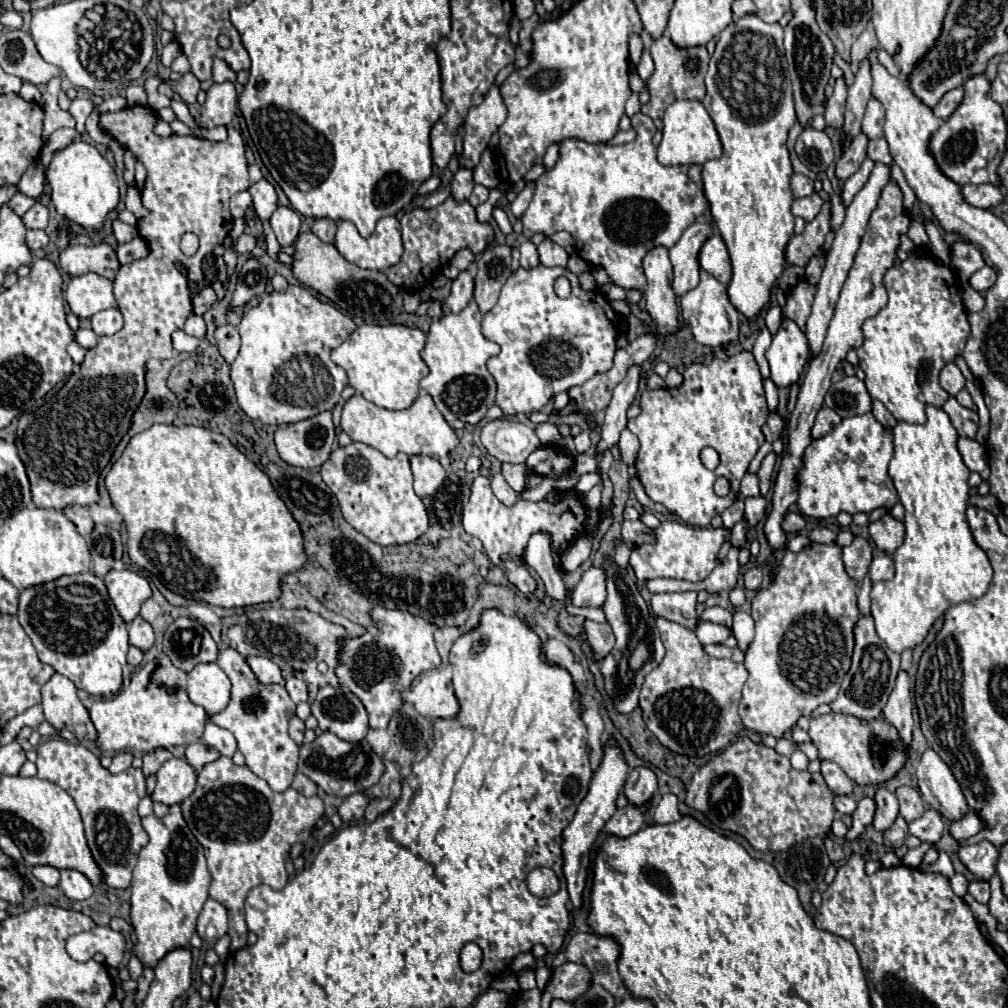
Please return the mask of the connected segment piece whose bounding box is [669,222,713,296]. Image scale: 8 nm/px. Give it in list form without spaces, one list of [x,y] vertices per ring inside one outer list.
[[[709,222],[691,224],[681,240],[669,250],[671,266],[673,266],[673,288],[677,296],[683,296],[691,288],[699,284],[699,250],[705,240],[713,234],[713,226]]]

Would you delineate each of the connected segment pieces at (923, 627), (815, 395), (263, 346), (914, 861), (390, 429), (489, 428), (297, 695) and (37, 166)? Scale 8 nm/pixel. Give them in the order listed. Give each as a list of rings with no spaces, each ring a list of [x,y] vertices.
[[[927,406],[925,424],[897,422],[893,428],[895,454],[889,462],[889,476],[897,488],[901,504],[905,506],[905,542],[893,554],[895,576],[889,582],[875,582],[871,590],[871,614],[879,632],[879,638],[897,654],[905,648],[915,648],[921,644],[937,618],[943,616],[947,608],[965,600],[981,598],[993,578],[993,568],[985,552],[975,544],[969,530],[965,508],[969,500],[969,468],[965,466],[957,450],[957,432],[943,408]]]
[[[889,182],[883,192],[881,192],[881,198],[879,198],[879,204],[877,208],[873,210],[871,214],[871,220],[867,224],[867,230],[865,230],[865,236],[861,240],[861,246],[859,246],[859,252],[855,256],[855,264],[847,276],[847,282],[841,290],[841,296],[839,296],[839,302],[837,302],[837,308],[835,308],[835,314],[833,314],[833,320],[829,324],[829,330],[827,330],[827,336],[825,336],[825,342],[823,342],[823,348],[821,352],[809,362],[809,368],[807,368],[807,374],[801,382],[801,392],[797,396],[797,402],[795,402],[795,408],[789,416],[789,432],[787,432],[787,452],[781,460],[781,468],[777,472],[777,480],[775,480],[775,486],[773,486],[773,506],[771,506],[771,512],[765,520],[765,536],[767,536],[767,542],[769,546],[777,552],[777,550],[783,550],[785,544],[787,544],[787,536],[781,528],[781,520],[783,516],[787,514],[787,508],[797,500],[797,482],[795,482],[795,474],[801,466],[801,456],[805,452],[805,448],[809,446],[811,442],[811,426],[815,422],[815,416],[817,412],[821,410],[823,406],[823,398],[825,398],[825,392],[829,390],[829,384],[831,384],[831,376],[837,368],[837,364],[841,360],[845,360],[845,354],[857,346],[861,346],[863,342],[863,332],[861,332],[861,324],[869,318],[869,316],[875,316],[883,306],[885,306],[885,288],[883,288],[883,274],[887,272],[887,268],[891,268],[895,264],[895,250],[899,246],[899,236],[907,232],[909,228],[909,214],[903,210],[903,194],[899,190],[899,186],[895,182]]]
[[[289,286],[283,294],[265,294],[255,308],[243,314],[239,324],[241,350],[231,364],[239,408],[251,420],[273,426],[295,424],[323,410],[333,410],[349,380],[329,354],[353,330],[355,322],[349,316],[319,302],[301,286]]]
[[[921,844],[919,848],[915,848],[915,850],[909,850],[905,856],[903,856],[903,860],[901,860],[901,864],[905,864],[905,866],[911,866],[911,868],[919,868],[919,864],[921,864],[921,860],[923,860],[923,856],[925,856],[925,852],[931,848],[931,844]]]
[[[353,394],[341,410],[341,428],[343,432],[349,434],[351,440],[373,446],[387,458],[393,458],[397,452],[405,452],[411,456],[425,454],[425,456],[439,458],[449,454],[459,444],[453,428],[445,422],[441,412],[435,408],[435,402],[429,394],[419,396],[409,408],[399,412],[379,408],[373,402],[365,400],[361,394]]]
[[[491,420],[481,430],[481,442],[499,462],[519,464],[541,446],[533,428],[513,420]]]
[[[295,676],[293,678],[287,678],[285,680],[285,688],[287,688],[287,692],[289,692],[289,696],[291,696],[291,700],[295,704],[307,700],[307,684],[303,680],[299,680]]]
[[[37,160],[21,178],[21,182],[17,184],[17,190],[29,198],[39,200],[39,196],[43,194],[43,166]]]

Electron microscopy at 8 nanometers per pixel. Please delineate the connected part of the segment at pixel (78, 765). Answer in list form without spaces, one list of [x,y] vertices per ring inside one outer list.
[[[53,738],[39,744],[35,764],[37,778],[45,778],[61,786],[75,800],[85,824],[87,844],[101,870],[103,882],[111,888],[129,888],[137,856],[149,842],[149,836],[143,830],[141,818],[137,814],[139,798],[143,798],[147,790],[141,768],[129,768],[113,776],[99,764],[99,758],[91,750],[81,744],[71,744],[63,738]]]

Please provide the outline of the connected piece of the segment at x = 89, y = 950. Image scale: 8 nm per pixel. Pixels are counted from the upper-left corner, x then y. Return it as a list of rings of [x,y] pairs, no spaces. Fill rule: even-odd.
[[[93,926],[89,932],[69,938],[67,952],[77,962],[87,962],[95,952],[101,952],[107,958],[107,966],[117,968],[125,952],[125,938],[109,926]]]

